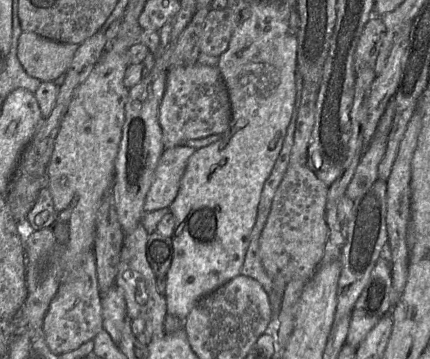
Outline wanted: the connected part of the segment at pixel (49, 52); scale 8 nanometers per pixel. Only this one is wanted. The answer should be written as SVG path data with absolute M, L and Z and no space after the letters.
M23 31L18 43L18 58L25 71L41 81L54 81L66 73L79 45L63 43Z

